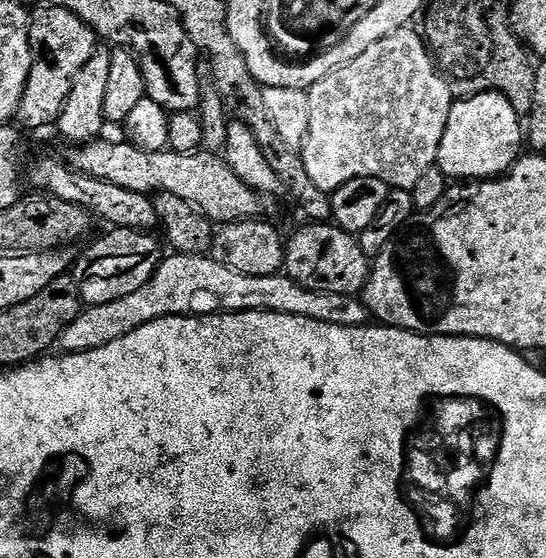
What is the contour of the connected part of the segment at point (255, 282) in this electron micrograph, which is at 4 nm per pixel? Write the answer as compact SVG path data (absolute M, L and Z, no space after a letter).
M171 253L159 264L153 277L137 289L137 293L129 293L129 297L121 297L121 301L109 301L105 305L84 306L79 316L65 325L57 347L64 355L85 353L89 349L101 349L101 345L109 345L109 341L117 341L125 337L125 333L133 333L133 329L141 329L141 325L149 321L170 315L221 315L236 311L268 311L278 315L309 317L309 321L342 327L365 327L369 323L367 306L359 295L317 293L313 289L305 289L305 285L297 285L297 281L285 273L249 277L221 265L206 254Z

